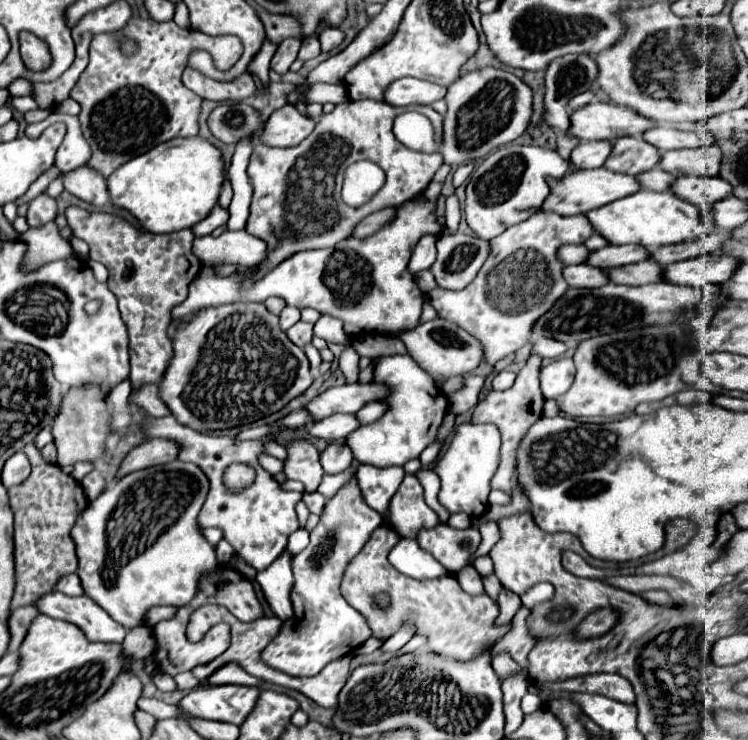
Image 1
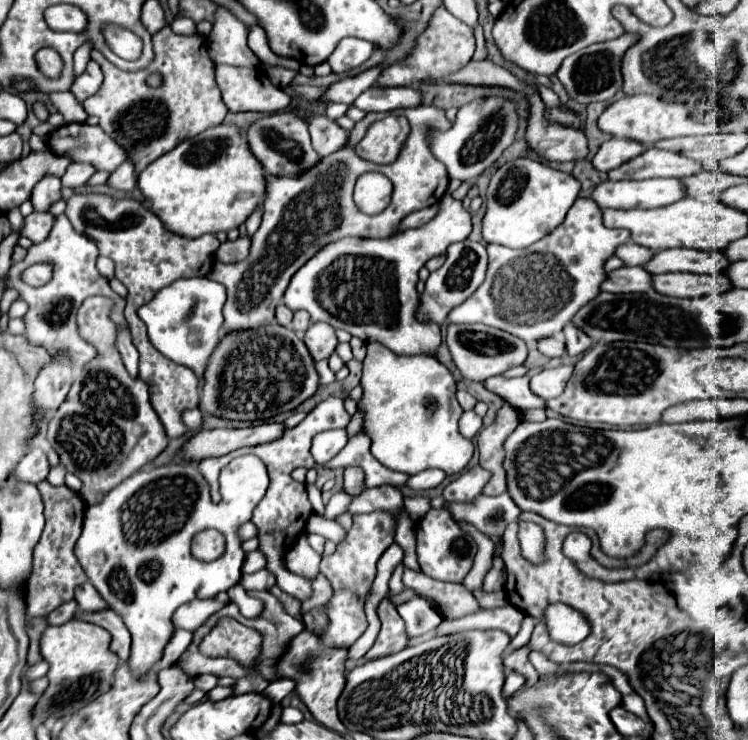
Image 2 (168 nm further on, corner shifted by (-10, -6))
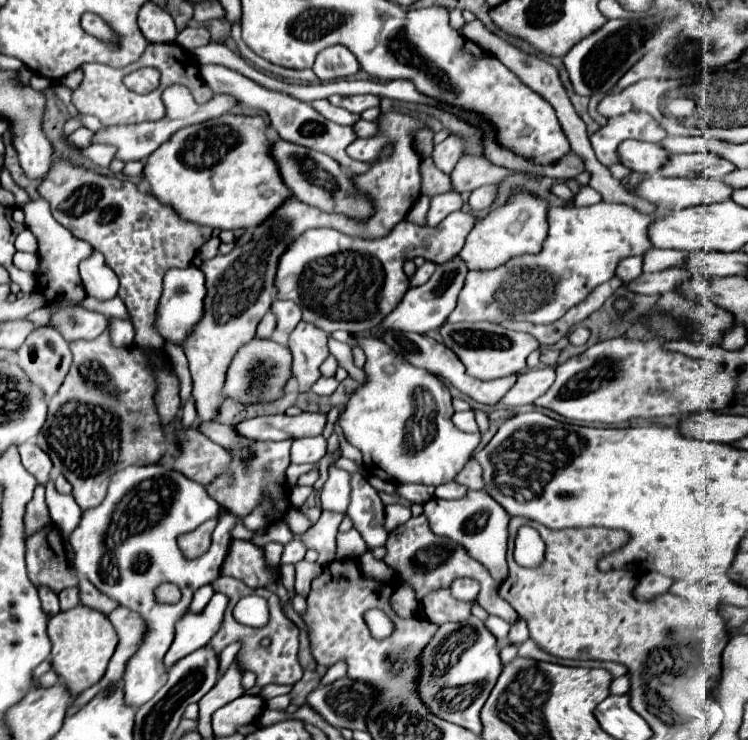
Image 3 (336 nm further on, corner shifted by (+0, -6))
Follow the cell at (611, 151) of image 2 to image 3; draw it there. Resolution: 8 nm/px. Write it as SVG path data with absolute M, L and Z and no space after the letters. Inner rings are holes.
M624 141L618 153L622 165L642 175L658 173L662 165L666 165L666 161L670 159L670 153L660 143L648 143L648 141Z

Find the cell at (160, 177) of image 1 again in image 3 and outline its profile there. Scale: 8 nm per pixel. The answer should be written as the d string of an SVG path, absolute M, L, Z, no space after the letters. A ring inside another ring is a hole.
M222 115L204 123L188 125L176 131L172 139L162 143L146 159L144 177L150 181L152 193L172 205L186 221L218 227L218 229L248 229L266 221L282 203L292 197L292 191L284 185L278 171L278 163L270 155L272 141L266 135L268 125L260 115Z

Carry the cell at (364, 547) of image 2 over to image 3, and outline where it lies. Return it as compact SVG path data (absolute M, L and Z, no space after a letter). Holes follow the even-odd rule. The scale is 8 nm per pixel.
M388 505L386 507L386 529L392 531L398 525L402 525L404 521L410 519L410 509L402 507L402 505Z

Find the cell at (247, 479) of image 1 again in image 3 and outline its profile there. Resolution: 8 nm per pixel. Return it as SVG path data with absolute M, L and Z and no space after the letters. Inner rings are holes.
M162 465L126 467L112 477L102 505L84 511L80 525L70 535L68 543L74 549L74 571L84 575L98 591L116 599L122 607L142 613L148 623L148 635L138 653L128 661L122 679L126 703L134 709L148 703L148 699L152 699L166 683L162 659L174 641L174 625L188 613L194 591L220 575L232 539L230 529L236 523L232 513L220 517L218 527L212 533L210 553L204 553L198 559L186 559L176 541L178 535L194 531L212 515L218 515L218 505L200 483ZM164 581L180 587L182 599L176 605L156 603L152 591Z

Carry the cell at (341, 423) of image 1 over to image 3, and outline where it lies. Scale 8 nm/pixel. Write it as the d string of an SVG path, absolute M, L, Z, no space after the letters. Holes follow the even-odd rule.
M322 435L294 439L290 463L316 463L324 455L326 455L326 439Z

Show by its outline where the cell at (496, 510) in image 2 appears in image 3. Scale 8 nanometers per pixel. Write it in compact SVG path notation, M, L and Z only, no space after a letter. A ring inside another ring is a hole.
M468 491L466 497L458 501L442 501L434 497L428 503L424 503L424 515L430 523L430 529L436 535L448 537L454 543L460 543L470 557L486 565L486 569L496 581L506 579L508 575L506 547L508 547L510 515L486 491Z

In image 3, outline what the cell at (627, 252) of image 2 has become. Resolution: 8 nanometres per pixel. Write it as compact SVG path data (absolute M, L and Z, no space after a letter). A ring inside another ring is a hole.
M650 249L644 253L644 273L656 273L684 265L688 259L686 251L676 249Z

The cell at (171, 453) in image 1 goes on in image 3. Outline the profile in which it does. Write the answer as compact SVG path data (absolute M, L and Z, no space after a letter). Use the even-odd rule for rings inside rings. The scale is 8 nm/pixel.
M300 413L296 417L288 415L268 415L254 417L236 425L236 431L252 441L284 441L298 437L322 435L326 427L326 413Z

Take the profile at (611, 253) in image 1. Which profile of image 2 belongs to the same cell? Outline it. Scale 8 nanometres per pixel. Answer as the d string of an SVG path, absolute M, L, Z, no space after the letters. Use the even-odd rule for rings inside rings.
M664 249L654 253L650 263L642 267L646 271L670 273L670 271L688 271L688 273L722 273L730 261L722 251L694 251L694 249Z

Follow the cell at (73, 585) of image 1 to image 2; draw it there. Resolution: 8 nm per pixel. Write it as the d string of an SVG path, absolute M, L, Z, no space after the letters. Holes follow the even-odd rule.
M84 583L84 585L76 587L74 599L76 599L80 611L100 611L106 607L104 599L98 595L98 591L92 587L92 583Z

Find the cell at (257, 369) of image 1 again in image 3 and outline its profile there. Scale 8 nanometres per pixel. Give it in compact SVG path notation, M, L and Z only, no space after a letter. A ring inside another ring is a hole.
M252 339L234 355L232 365L228 369L224 391L230 399L240 403L258 403L258 401L274 401L284 395L284 385L290 379L292 355L288 347L274 343L270 339Z

